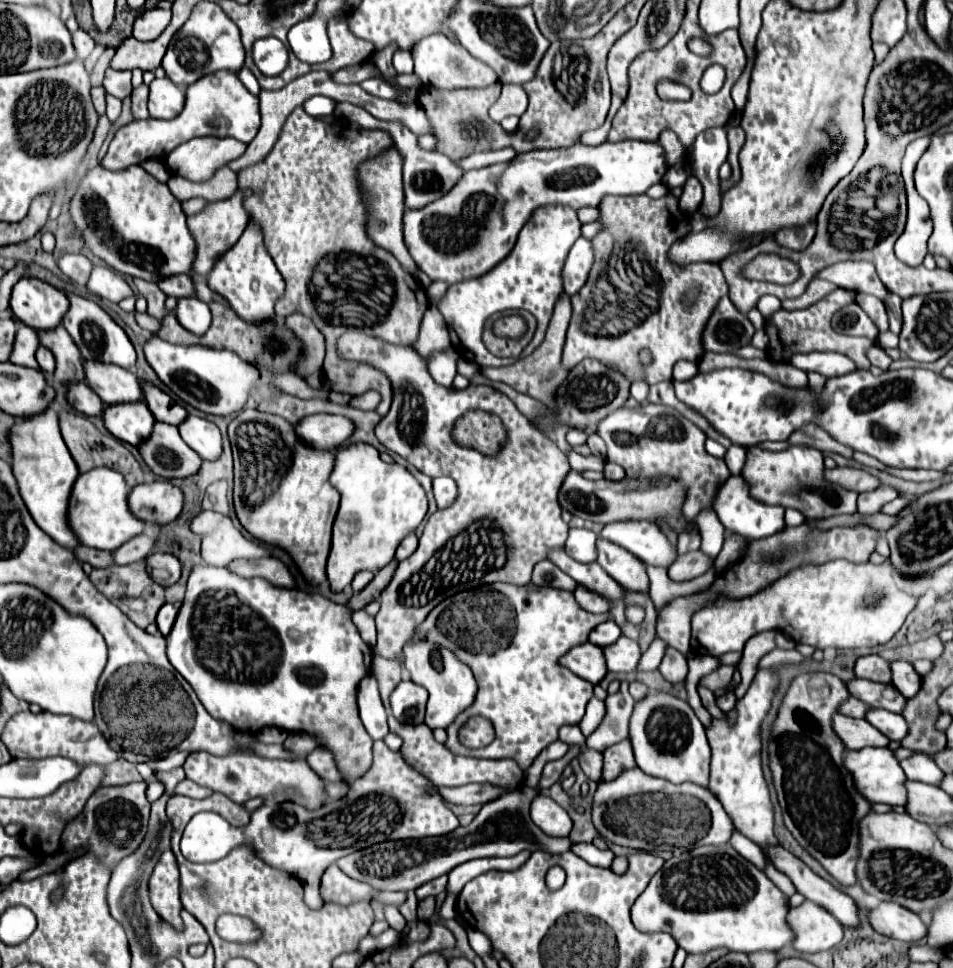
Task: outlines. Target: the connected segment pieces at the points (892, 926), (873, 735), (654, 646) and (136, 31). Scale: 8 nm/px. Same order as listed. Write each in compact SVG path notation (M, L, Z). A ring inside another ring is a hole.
M881 902L869 912L869 920L877 932L901 942L917 942L927 936L923 920L895 902Z
M843 714L833 716L833 728L849 750L861 750L865 746L889 746L889 738L873 728L867 720L849 718Z
M655 638L651 642L651 646L647 648L647 652L643 652L641 662L639 662L639 670L647 670L647 668L655 670L661 664L661 660L663 660L665 650L667 650L667 642L661 640L661 638Z
M161 8L145 10L133 24L133 38L141 42L151 42L161 36L169 20L171 20L171 10L161 10Z

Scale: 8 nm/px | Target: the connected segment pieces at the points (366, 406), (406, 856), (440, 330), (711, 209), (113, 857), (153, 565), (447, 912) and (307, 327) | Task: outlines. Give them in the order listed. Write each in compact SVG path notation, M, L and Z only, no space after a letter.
M369 390L369 392L361 394L361 396L355 396L351 400L351 406L359 408L359 410L375 410L379 406L379 402L381 402L381 394L375 392L375 390Z
M571 745L566 755L556 761L548 762L542 771L539 780L539 788L529 788L521 786L517 790L505 792L501 798L491 800L483 804L481 812L473 818L469 826L459 826L455 832L449 832L445 836L435 836L435 838L421 838L421 840L399 840L399 842L383 842L375 844L371 848L359 850L351 856L345 856L343 860L337 862L337 866L351 878L359 882L367 882L377 890L415 890L421 884L449 874L455 866L475 860L475 858L485 858L485 856L515 856L521 850L545 850L549 854L563 854L571 850L571 840L569 838L551 838L545 832L541 832L535 822L531 822L529 816L529 806L533 798L539 794L541 789L549 788L558 782L566 766L572 759L580 754L580 746Z
M435 306L427 308L427 312L423 316L423 322L421 322L419 340L417 340L415 346L419 346L417 352L421 356L429 356L435 350L445 350L445 348L451 346L447 324L445 324L441 312Z
M735 114L723 128L709 128L701 132L693 144L691 166L693 174L699 178L705 190L701 212L705 216L715 216L719 212L719 168L727 160L727 128L739 124L739 114Z
M133 782L127 786L97 788L87 800L83 812L69 820L61 834L61 844L65 852L73 852L79 846L87 846L87 852L97 854L109 868L131 854L143 840L149 820L149 802L145 798L145 782Z
M155 552L147 558L147 570L151 578L163 586L171 586L181 578L181 562L175 556L163 552Z
M447 894L445 901L440 909L440 916L443 919L454 919L457 916L455 894Z
M295 312L295 314L287 316L285 322L305 342L303 360L299 360L299 364L297 364L297 374L305 378L305 376L317 372L323 366L323 358L325 358L325 340L323 340L323 334L301 312Z

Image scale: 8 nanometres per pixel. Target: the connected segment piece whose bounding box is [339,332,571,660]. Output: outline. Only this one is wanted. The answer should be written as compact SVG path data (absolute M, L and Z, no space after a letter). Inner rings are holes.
M345 332L339 338L339 354L347 360L373 364L383 370L393 384L391 410L375 428L379 442L431 478L441 474L451 476L459 488L455 504L435 512L427 520L419 548L407 560L399 562L393 580L381 594L381 610L375 616L375 648L383 658L395 660L401 656L401 648L411 638L413 628L447 596L491 582L525 586L531 582L533 566L547 560L553 548L565 546L569 526L561 518L557 496L571 466L567 456L539 432L505 394L491 386L473 384L465 390L443 388L431 378L425 360L413 348L393 346L359 332ZM471 410L505 418L507 440L501 452L487 456L455 442L453 422ZM475 546L481 548L485 556L477 562L469 562L467 558L471 558Z

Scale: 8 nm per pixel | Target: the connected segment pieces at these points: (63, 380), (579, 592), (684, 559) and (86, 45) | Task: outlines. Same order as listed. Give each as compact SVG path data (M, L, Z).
M63 326L49 332L39 332L39 338L41 338L41 344L55 354L57 368L53 374L59 384L67 386L69 382L85 380L81 352Z
M577 586L577 590L573 594L575 594L575 600L579 602L579 606L583 610L593 612L593 614L605 614L605 612L609 612L609 604L601 596L595 596L595 594L591 594L589 590L585 590L581 586Z
M689 552L685 556L679 556L671 566L669 566L669 578L675 582L685 582L701 576L705 570L709 570L713 564L703 552Z
M77 30L77 32L73 32L73 46L75 46L75 50L77 50L77 56L79 56L81 60L85 60L85 58L93 52L95 40L93 40L87 32Z

